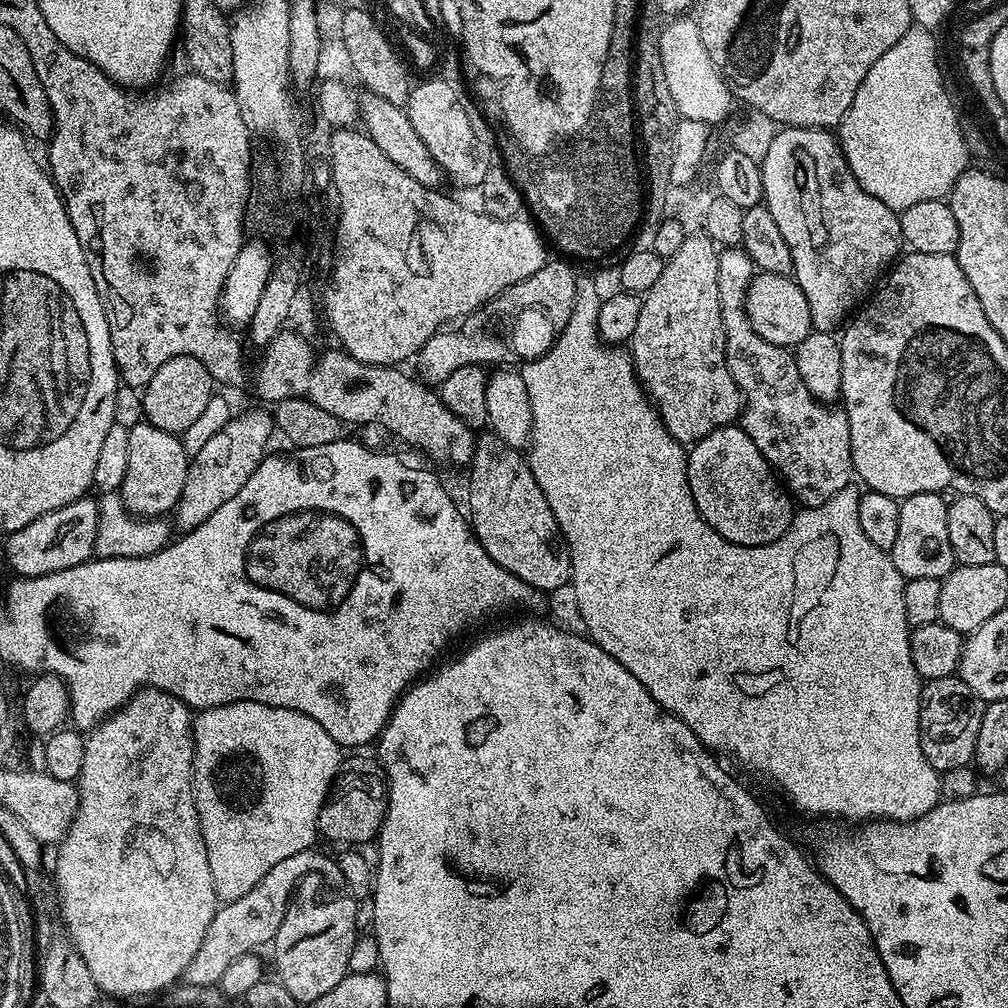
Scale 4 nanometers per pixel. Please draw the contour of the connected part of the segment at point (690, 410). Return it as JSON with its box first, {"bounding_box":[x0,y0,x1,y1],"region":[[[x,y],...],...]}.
{"bounding_box":[630,234,742,446],"region":[[[697,234],[697,236],[685,235],[682,246],[678,248],[677,253],[667,257],[662,270],[662,278],[658,278],[658,282],[654,282],[654,286],[650,286],[650,290],[643,293],[640,301],[640,313],[638,314],[638,326],[634,326],[634,334],[630,341],[632,365],[636,367],[636,374],[640,377],[640,382],[644,386],[648,399],[656,405],[656,413],[662,418],[666,430],[670,430],[672,437],[685,446],[691,446],[696,441],[706,438],[706,434],[710,434],[716,428],[725,428],[726,425],[733,423],[742,411],[740,388],[734,382],[734,378],[726,366],[726,334],[722,326],[722,306],[718,298],[718,262],[720,261],[720,254],[721,249],[708,236],[703,234]]]}

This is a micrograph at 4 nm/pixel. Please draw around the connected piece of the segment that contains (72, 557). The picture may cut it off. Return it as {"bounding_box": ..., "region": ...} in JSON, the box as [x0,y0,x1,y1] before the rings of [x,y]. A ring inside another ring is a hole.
{"bounding_box":[2,498,98,577],"region":[[[85,498],[70,502],[70,506],[50,510],[42,514],[42,518],[34,518],[34,522],[22,526],[22,530],[7,533],[5,540],[8,541],[3,541],[2,547],[7,567],[16,571],[17,577],[45,576],[93,559],[97,534],[98,506],[95,499]]]}

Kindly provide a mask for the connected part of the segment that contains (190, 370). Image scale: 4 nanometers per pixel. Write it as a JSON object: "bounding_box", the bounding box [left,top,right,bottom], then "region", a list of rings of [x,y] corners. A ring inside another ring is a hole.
{"bounding_box":[142,356,214,434],"region":[[[179,356],[170,358],[150,378],[150,382],[142,390],[144,398],[144,420],[158,426],[158,430],[166,430],[183,434],[193,422],[206,410],[210,398],[214,395],[214,381],[212,375],[198,362],[198,358]]]}

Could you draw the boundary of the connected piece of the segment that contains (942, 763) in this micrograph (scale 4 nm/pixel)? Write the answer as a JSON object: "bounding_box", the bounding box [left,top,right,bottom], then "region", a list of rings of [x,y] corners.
{"bounding_box":[918,674,985,773],"region":[[[953,674],[946,678],[934,678],[923,681],[920,690],[920,709],[918,710],[918,730],[922,742],[922,754],[926,754],[926,762],[934,766],[938,773],[967,768],[973,763],[976,755],[976,743],[978,742],[978,726],[982,726],[982,714],[984,713],[985,701],[966,686],[959,675]]]}

